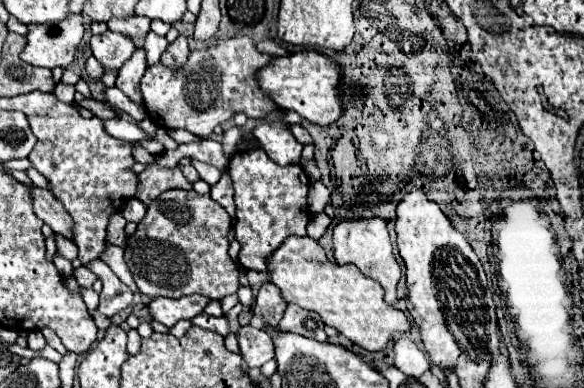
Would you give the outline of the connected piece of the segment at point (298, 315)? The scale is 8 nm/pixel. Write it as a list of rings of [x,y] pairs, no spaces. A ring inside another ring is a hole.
[[[288,305],[286,313],[282,317],[282,321],[278,323],[278,327],[283,332],[296,333],[302,337],[310,337],[316,341],[326,341],[326,333],[324,333],[324,323],[320,319],[318,313],[314,311],[306,311],[298,305]]]

